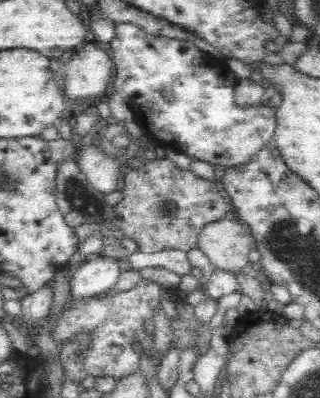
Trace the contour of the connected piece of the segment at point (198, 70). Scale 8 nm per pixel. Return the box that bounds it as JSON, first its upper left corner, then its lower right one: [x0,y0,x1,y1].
[110,23,276,167]

